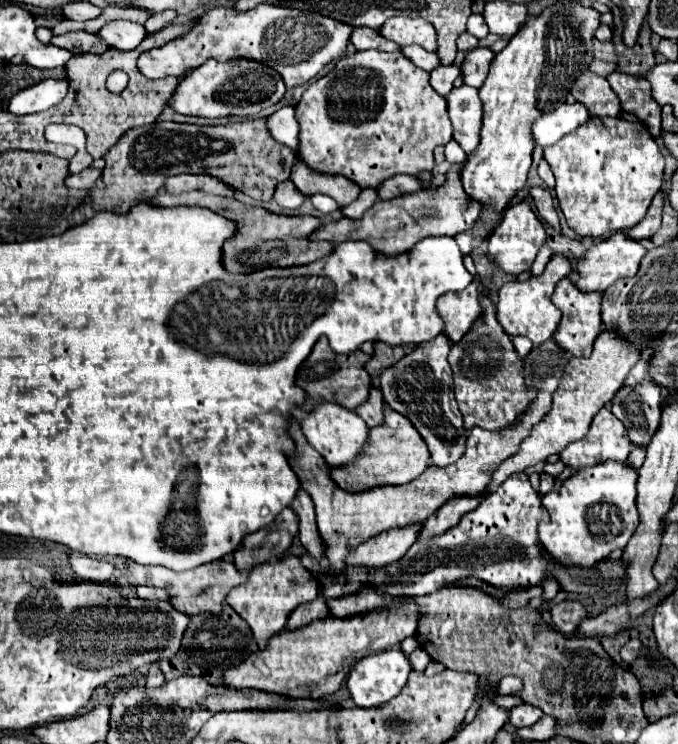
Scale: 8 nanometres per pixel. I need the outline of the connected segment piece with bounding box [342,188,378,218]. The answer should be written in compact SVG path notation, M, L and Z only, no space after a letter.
M368 188L368 190L362 190L360 196L348 204L346 208L342 208L342 214L348 216L348 218L360 218L368 208L372 208L374 204L378 202L378 192L374 188Z

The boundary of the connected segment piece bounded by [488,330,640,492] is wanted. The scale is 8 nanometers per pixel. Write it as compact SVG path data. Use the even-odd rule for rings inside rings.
M602 330L600 336L594 342L594 350L590 358L576 358L570 360L568 366L564 368L562 380L558 384L558 390L552 396L552 410L546 414L546 418L532 428L532 434L528 440L524 440L518 448L518 452L510 458L506 458L498 468L496 468L496 478L492 480L492 486L488 492L492 492L504 478L508 478L512 472L524 472L528 466L536 466L538 462L546 462L550 454L560 454L570 442L576 442L584 438L588 432L588 426L596 412L604 408L616 390L622 386L624 378L628 376L630 368L638 362L640 352L634 346L628 346L626 342L620 342L614 332Z

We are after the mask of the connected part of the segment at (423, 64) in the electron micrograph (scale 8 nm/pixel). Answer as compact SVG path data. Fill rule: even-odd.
M404 46L402 52L408 60L412 60L418 68L424 68L426 72L432 72L440 62L436 52L426 52L422 46Z

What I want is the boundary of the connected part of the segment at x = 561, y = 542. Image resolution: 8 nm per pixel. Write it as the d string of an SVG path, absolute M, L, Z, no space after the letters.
M602 462L584 470L564 470L556 476L552 492L542 498L550 522L538 524L542 546L562 566L592 568L612 550L624 548L638 526L636 470L626 462Z

